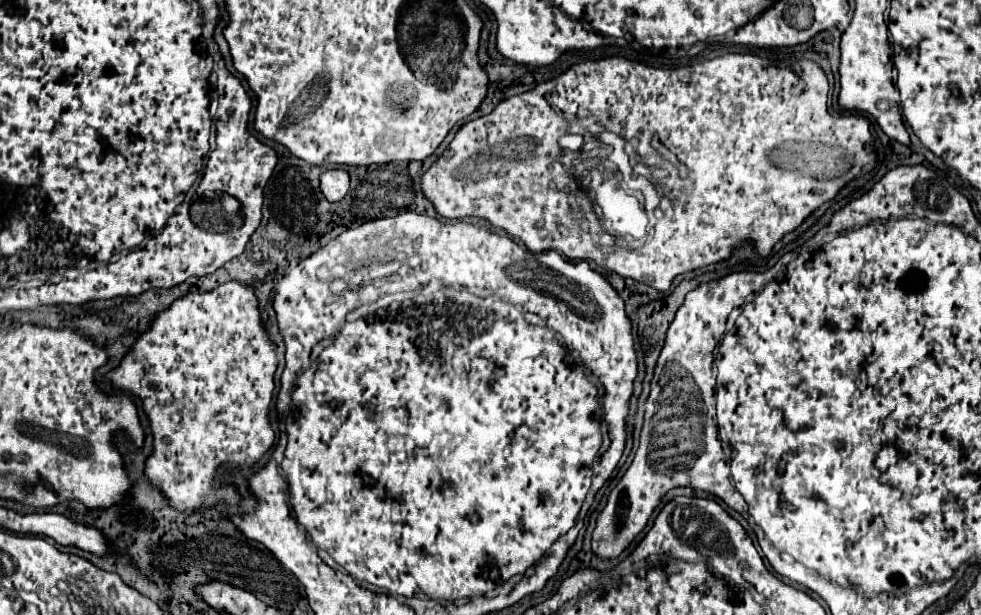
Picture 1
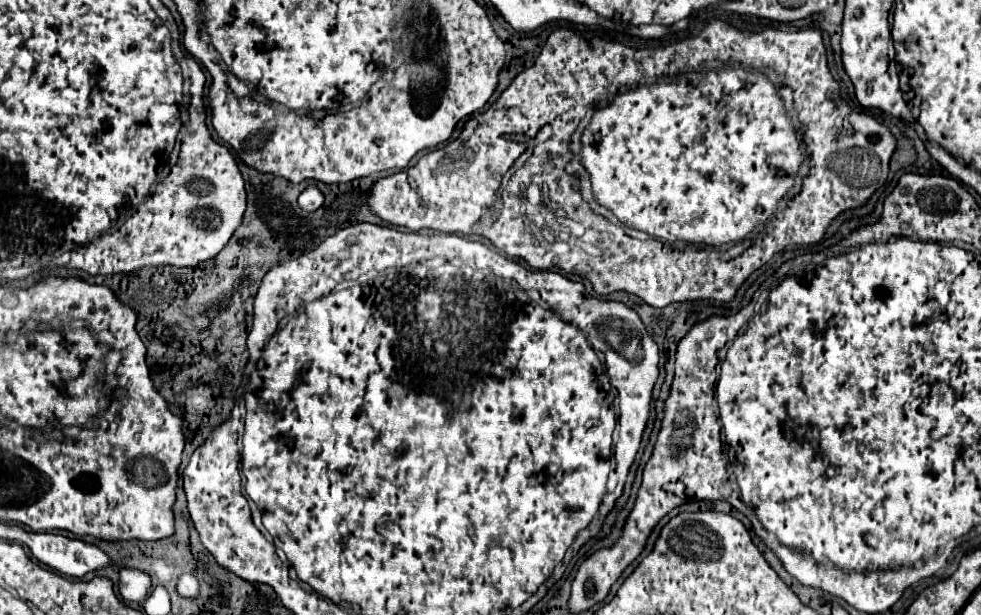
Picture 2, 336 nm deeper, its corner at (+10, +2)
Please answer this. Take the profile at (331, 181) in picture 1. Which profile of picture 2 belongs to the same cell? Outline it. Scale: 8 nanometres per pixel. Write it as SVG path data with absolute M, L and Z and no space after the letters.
M309 185L301 195L299 195L299 205L305 211L317 211L323 205L323 193L317 185Z

